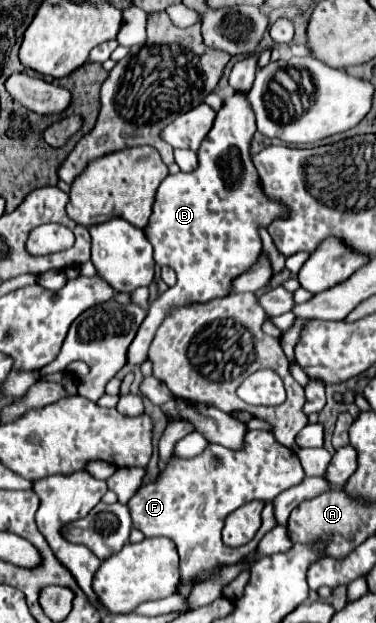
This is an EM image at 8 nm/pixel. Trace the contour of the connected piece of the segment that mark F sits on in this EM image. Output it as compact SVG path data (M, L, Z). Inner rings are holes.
M251 430L245 436L243 450L229 450L219 444L209 444L193 458L171 456L155 482L141 486L127 502L127 506L133 526L143 532L145 538L167 536L175 542L179 552L181 584L195 584L201 574L225 564L237 564L249 556L259 540L277 526L271 504L273 498L283 490L297 486L303 478L305 472L293 450L279 444L269 432ZM249 500L267 500L259 532L245 546L225 546L221 540L221 530L227 514L247 504Z

